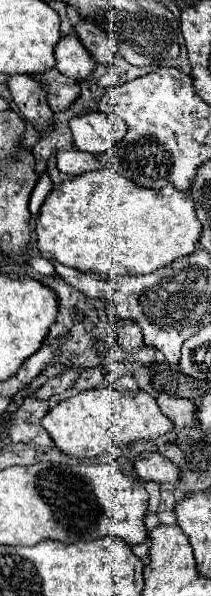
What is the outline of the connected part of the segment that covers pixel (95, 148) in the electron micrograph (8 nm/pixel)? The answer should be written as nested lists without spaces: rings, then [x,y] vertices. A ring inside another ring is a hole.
[[[91,111],[69,121],[77,149],[87,153],[107,153],[127,131],[125,121],[117,115]]]

